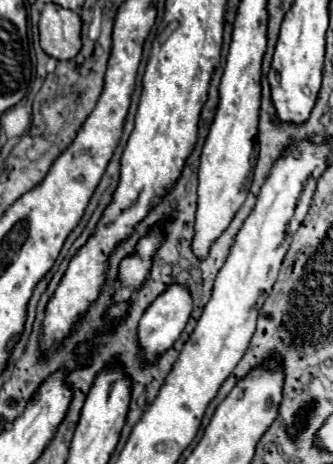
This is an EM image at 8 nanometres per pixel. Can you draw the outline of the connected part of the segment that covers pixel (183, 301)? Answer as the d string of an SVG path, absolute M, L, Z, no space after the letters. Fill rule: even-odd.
M180 283L168 285L168 289L154 299L154 303L146 309L146 313L142 315L140 325L138 325L138 341L144 349L146 359L156 359L156 355L160 355L160 351L166 351L168 347L174 345L174 341L184 331L184 325L192 313L192 303L194 301L192 301L188 285L180 285Z

